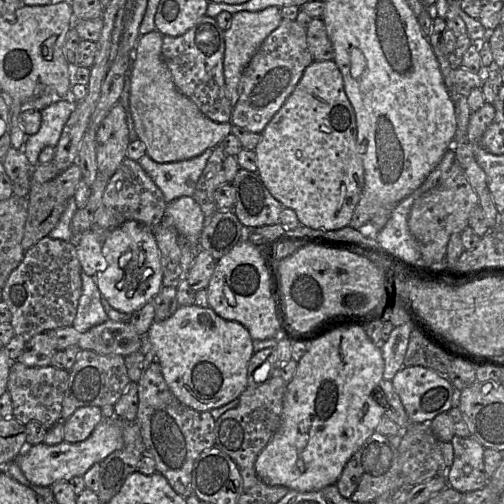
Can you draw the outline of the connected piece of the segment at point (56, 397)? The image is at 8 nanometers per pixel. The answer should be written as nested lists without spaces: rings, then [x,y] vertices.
[[[14,361],[8,377],[7,391],[13,405],[13,417],[26,425],[31,420],[40,422],[46,429],[61,420],[62,402],[68,386],[69,372],[54,366],[28,367]]]

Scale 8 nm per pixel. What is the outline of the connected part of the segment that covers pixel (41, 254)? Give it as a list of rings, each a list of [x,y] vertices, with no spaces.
[[[46,236],[25,251],[24,258],[6,280],[1,299],[11,312],[10,324],[25,342],[39,333],[72,326],[82,294],[81,265],[76,252],[77,238],[71,241]]]

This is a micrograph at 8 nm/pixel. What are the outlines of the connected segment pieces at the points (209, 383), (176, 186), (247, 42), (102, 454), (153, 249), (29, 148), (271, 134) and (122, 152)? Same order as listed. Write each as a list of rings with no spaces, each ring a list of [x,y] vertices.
[[[179,306],[168,319],[154,321],[147,337],[167,385],[184,405],[209,411],[238,398],[247,388],[253,339],[244,325],[223,319],[212,308]]]
[[[214,148],[206,149],[201,155],[179,162],[158,163],[147,154],[138,163],[163,193],[167,203],[182,197],[192,197],[196,184]]]
[[[274,6],[267,7],[261,11],[240,11],[232,15],[231,24],[224,32],[225,52],[223,66],[226,96],[232,107],[234,107],[239,98],[239,82],[245,68],[263,41],[279,26],[283,18],[280,8]]]
[[[119,417],[104,418],[84,441],[77,443],[63,441],[55,445],[43,442],[27,446],[14,462],[34,485],[52,487],[59,481],[70,481],[76,476],[83,477],[95,463],[101,463],[111,453],[120,450],[123,445],[123,419]]]
[[[130,220],[112,230],[103,239],[102,254],[107,268],[96,273],[95,281],[101,295],[115,310],[132,314],[152,301],[163,287],[160,252],[153,229],[144,224]]]
[[[72,97],[61,98],[40,110],[41,126],[39,130],[26,137],[20,150],[34,167],[38,162],[41,150],[46,146],[56,147],[63,127],[75,110],[77,102]]]
[[[334,60],[313,61],[279,111],[268,122],[256,148],[257,173],[271,195],[295,211],[306,227],[338,230],[349,226],[364,187],[354,109]]]
[[[118,102],[110,109],[96,132],[98,172],[110,179],[126,158],[130,142],[125,110]]]

